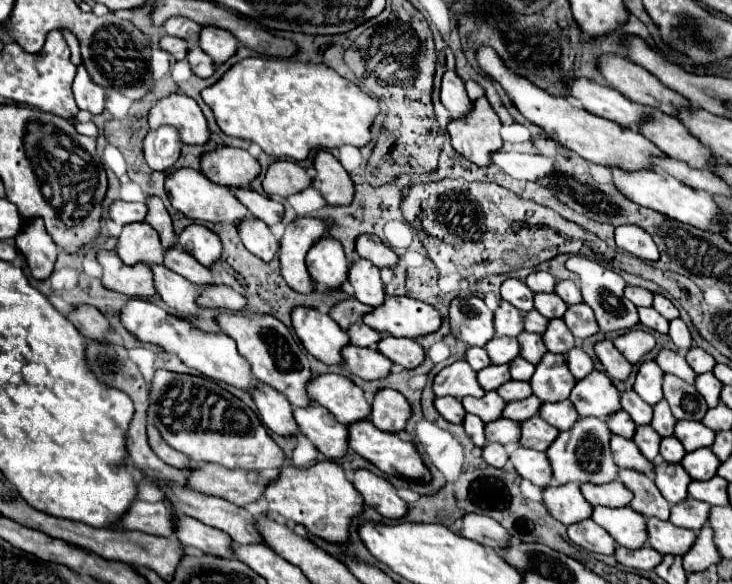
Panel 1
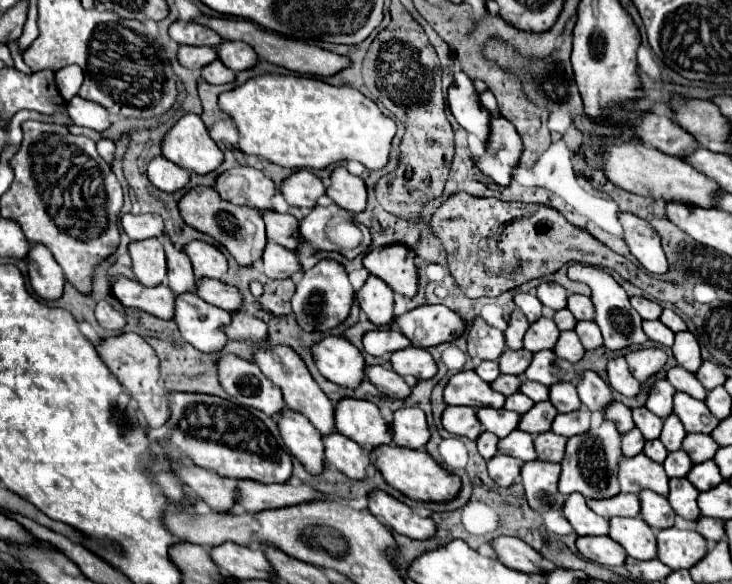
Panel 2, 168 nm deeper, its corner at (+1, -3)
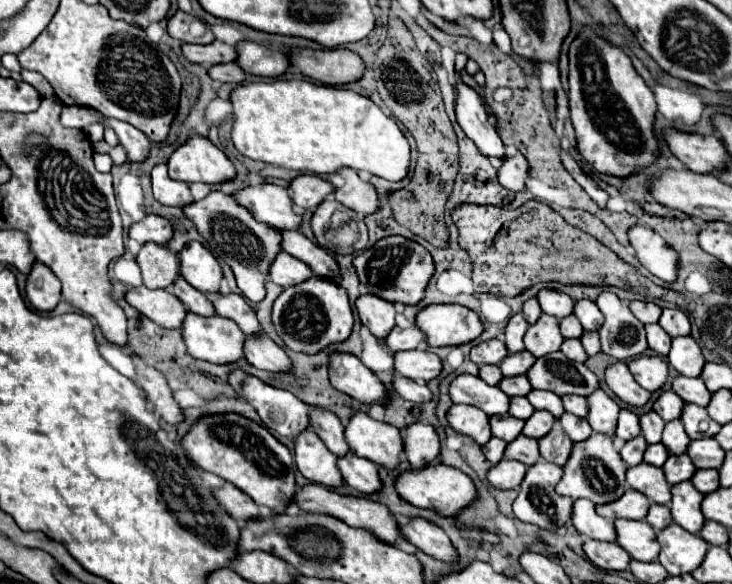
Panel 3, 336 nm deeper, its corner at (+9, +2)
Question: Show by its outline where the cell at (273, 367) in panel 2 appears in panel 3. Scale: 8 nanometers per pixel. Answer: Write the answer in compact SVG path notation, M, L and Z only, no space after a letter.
M313 407L311 429L321 437L321 441L327 445L327 449L337 457L345 457L347 451L351 451L343 437L343 427L345 425L339 421L339 417L335 413Z

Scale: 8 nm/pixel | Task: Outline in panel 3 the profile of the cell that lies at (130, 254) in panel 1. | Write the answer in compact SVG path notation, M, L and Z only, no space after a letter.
M155 243L143 245L137 253L137 263L149 289L167 289L179 277L179 261L167 247Z

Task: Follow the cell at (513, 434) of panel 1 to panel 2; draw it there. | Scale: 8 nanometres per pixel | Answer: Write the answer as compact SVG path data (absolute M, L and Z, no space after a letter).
M513 430L511 434L507 434L507 438L499 440L499 454L507 454L523 462L535 460L537 454L533 448L533 436L523 434L523 430Z

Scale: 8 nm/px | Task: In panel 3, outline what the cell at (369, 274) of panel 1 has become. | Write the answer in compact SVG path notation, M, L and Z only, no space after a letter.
M361 295L357 301L357 311L361 323L381 341L387 339L387 333L395 327L395 307L375 295Z

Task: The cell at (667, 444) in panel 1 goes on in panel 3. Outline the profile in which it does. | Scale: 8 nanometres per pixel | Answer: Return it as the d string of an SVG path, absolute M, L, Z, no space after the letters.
M679 455L679 457L669 457L667 463L663 465L663 473L667 477L667 481L671 485L677 485L681 481L689 481L695 475L695 465L687 455Z

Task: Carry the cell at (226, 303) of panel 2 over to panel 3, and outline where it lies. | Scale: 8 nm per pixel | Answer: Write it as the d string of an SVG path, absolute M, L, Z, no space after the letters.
M215 295L213 299L213 307L217 311L217 315L227 317L231 321L235 321L239 325L239 329L243 329L243 333L247 335L261 335L263 329L255 317L255 311L249 307L249 303L241 297L241 295Z

